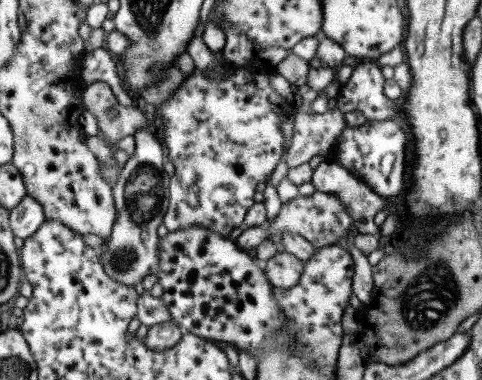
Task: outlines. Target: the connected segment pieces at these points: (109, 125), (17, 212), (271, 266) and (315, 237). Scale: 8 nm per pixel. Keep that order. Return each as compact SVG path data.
M96 81L87 85L82 99L86 110L97 118L99 130L112 143L118 143L125 136L134 135L145 126L163 128L156 120L144 116L137 107L122 106L107 82Z
M28 194L9 211L10 226L14 236L18 238L25 239L32 236L45 221L42 205Z
M281 250L275 257L267 260L265 275L274 287L289 289L299 283L304 265L304 261Z
M316 191L313 195L298 195L283 203L280 212L273 220L265 220L260 226L248 227L246 231L235 233L235 244L243 248L244 252L254 250L267 238L274 237L279 241L283 232L291 232L303 236L314 248L336 245L338 239L346 237L348 233L357 232L355 222L349 217L347 210L333 194Z

